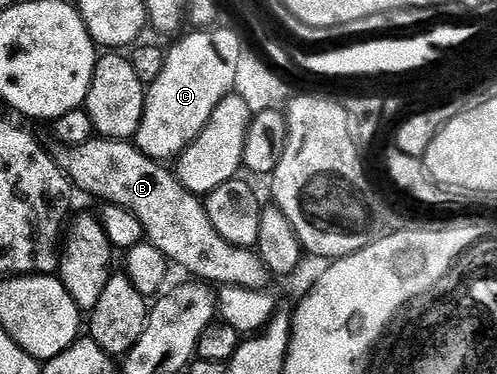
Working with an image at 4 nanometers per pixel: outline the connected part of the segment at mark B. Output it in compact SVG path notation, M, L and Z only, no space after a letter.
M94 136L89 142L79 146L55 145L52 157L55 164L66 173L67 178L75 187L78 186L86 194L94 198L103 198L103 203L120 208L128 208L146 233L145 241L151 242L159 252L166 257L167 262L187 270L187 275L201 280L207 284L219 282L219 287L236 287L265 291L272 281L270 269L258 254L257 249L248 246L237 246L220 236L220 232L213 227L206 211L206 203L199 195L194 194L179 180L173 169L167 168L163 163L149 158L147 154L138 151L137 145L126 140L115 140Z

